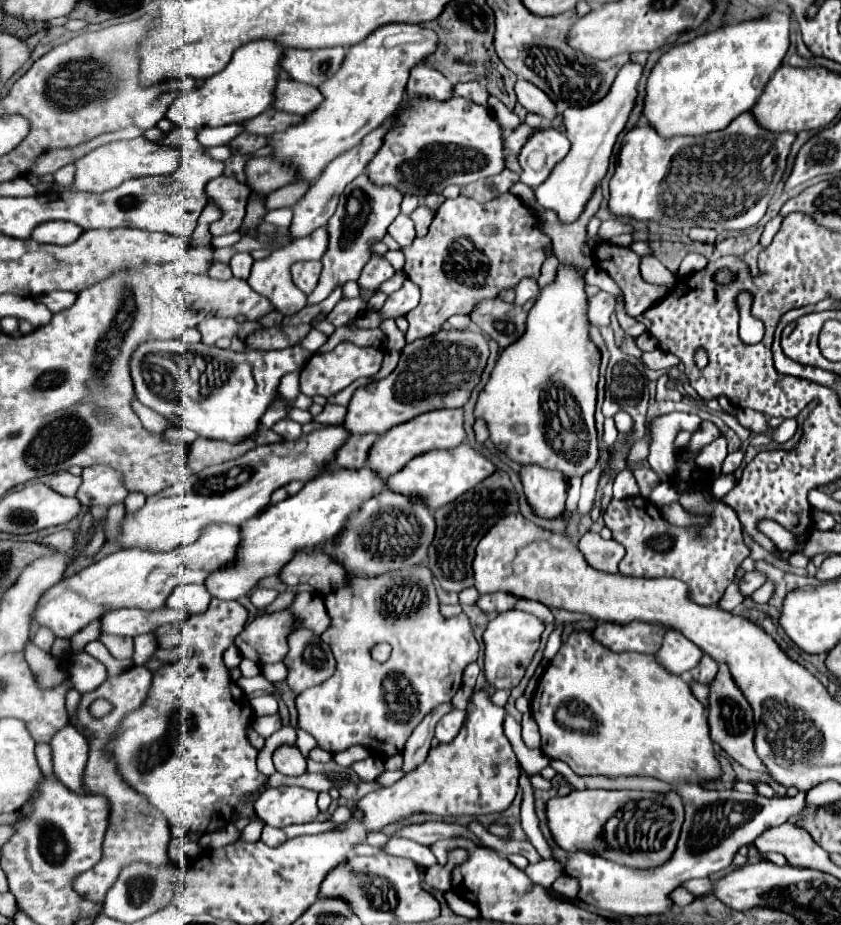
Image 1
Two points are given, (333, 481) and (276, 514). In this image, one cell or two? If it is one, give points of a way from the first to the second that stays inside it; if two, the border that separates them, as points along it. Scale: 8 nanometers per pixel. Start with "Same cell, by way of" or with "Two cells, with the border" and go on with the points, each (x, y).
Same cell, by way of (331, 499)

